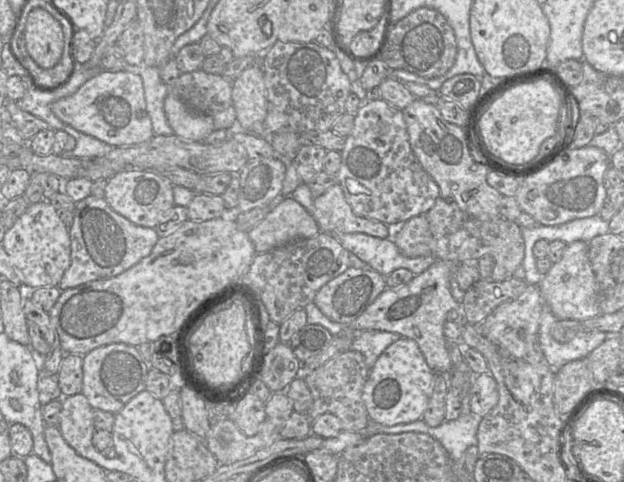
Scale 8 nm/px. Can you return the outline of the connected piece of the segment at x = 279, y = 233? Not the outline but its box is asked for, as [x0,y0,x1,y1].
[247,157,320,254]

